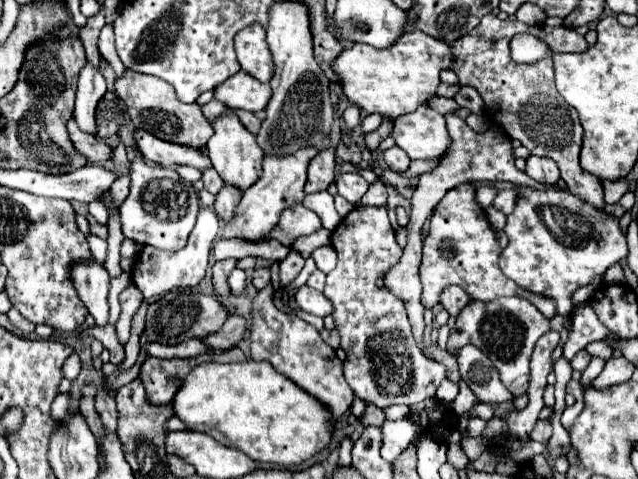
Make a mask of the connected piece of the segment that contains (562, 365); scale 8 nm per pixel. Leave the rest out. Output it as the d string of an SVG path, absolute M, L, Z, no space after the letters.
M560 357L554 365L554 373L556 373L556 403L554 403L554 413L560 415L564 409L566 409L566 403L564 403L564 397L566 397L566 385L570 381L570 375L572 375L572 367L570 363Z

